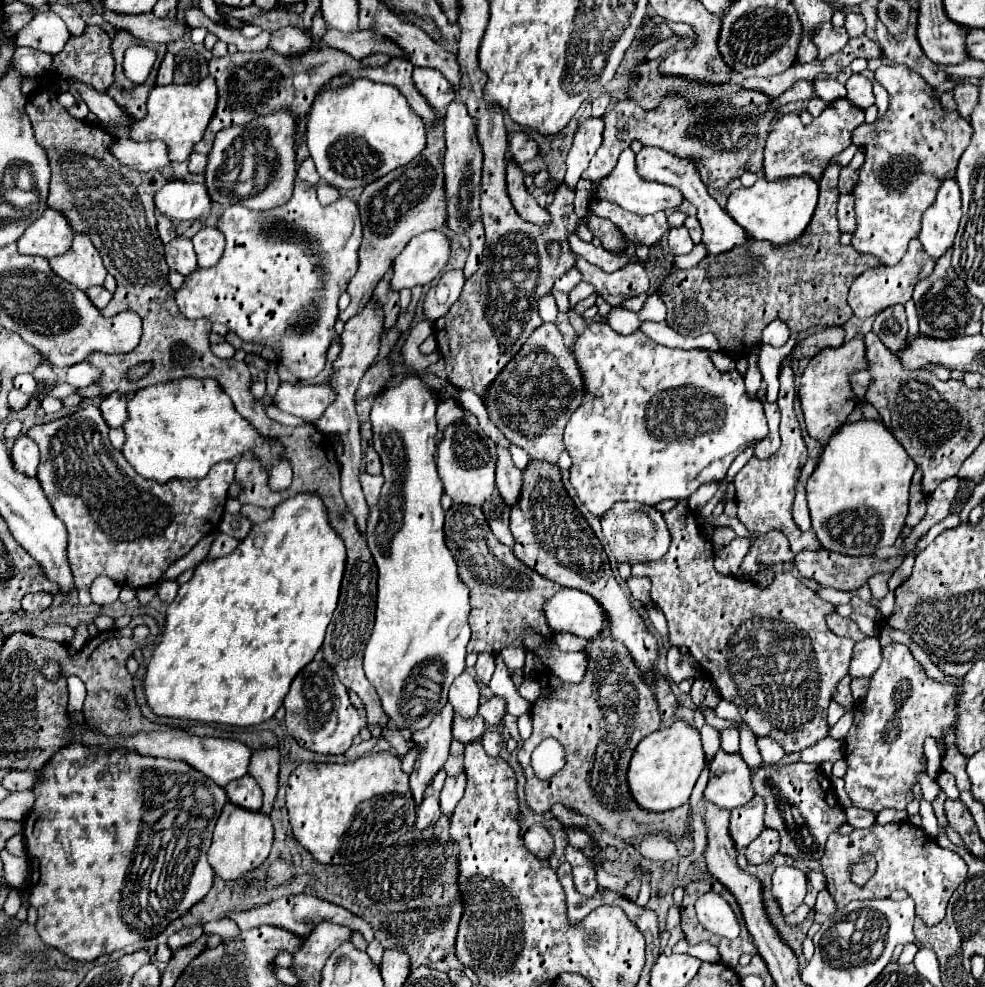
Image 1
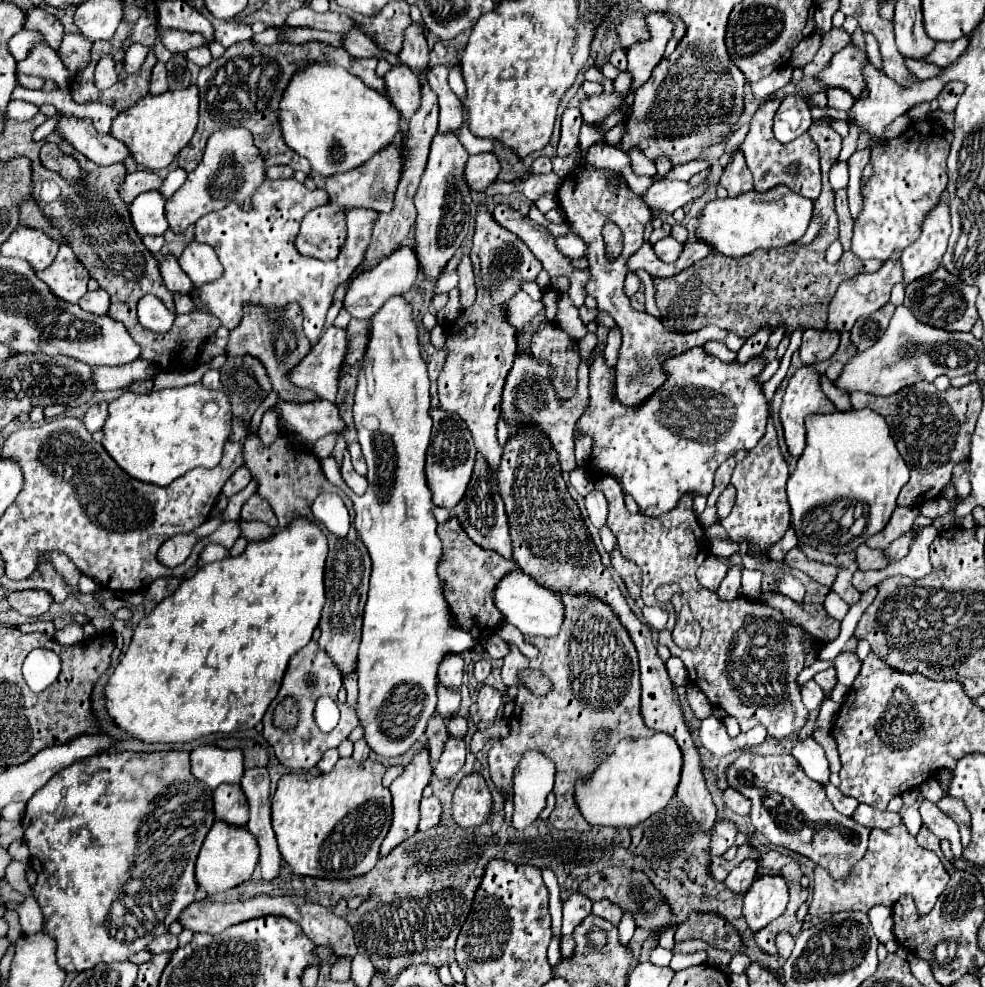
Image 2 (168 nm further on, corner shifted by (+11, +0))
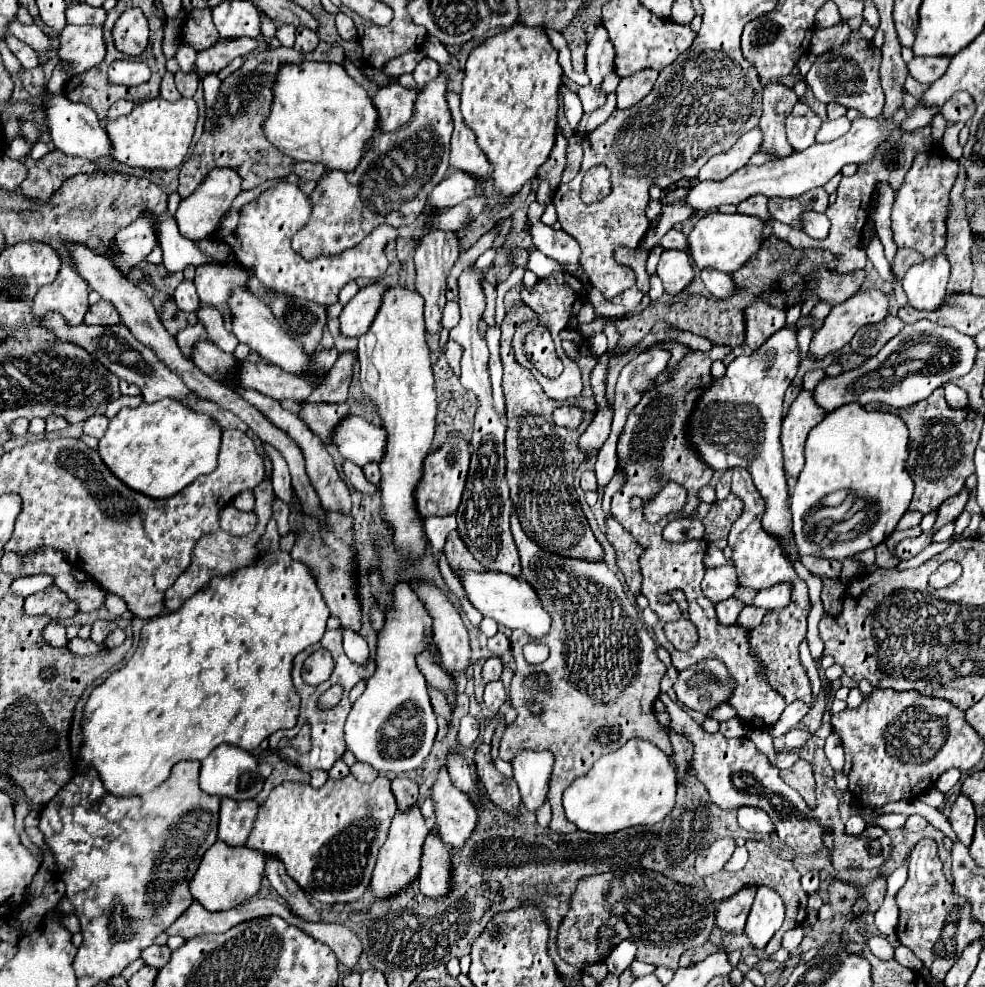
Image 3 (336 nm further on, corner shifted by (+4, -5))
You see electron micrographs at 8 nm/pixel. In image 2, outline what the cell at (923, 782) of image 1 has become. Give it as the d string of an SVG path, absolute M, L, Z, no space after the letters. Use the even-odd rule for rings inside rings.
M924 800L920 806L920 814L924 820L924 826L934 832L938 838L946 838L952 844L952 852L956 858L962 858L962 844L960 844L960 834L958 834L958 826L954 824L952 818L948 818L944 812L940 812L938 806L934 806L932 802Z

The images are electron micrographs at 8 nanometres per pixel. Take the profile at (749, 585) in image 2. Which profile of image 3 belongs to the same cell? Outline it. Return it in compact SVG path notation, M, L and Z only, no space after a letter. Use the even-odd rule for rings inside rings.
M713 545L707 549L707 555L705 555L706 568L709 569L722 565L729 565L729 563L731 563L731 559L727 559L721 549L717 549L717 547L713 547Z

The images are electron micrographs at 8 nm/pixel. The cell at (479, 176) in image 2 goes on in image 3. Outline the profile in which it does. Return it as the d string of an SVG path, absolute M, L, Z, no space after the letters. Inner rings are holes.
M453 171L449 173L429 195L425 209L449 209L459 205L461 201L475 197L479 191L479 181L475 177L467 177L467 173Z

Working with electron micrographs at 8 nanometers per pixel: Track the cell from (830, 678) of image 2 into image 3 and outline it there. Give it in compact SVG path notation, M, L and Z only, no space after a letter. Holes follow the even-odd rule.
M745 605L739 619L737 619L737 623L747 627L747 629L753 629L755 625L759 625L763 621L765 615L767 615L767 609L755 609L753 605Z

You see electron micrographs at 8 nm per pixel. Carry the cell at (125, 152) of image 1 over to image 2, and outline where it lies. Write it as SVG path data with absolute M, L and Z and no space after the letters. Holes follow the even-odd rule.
M68 114L58 116L56 132L64 138L76 152L84 154L88 160L110 166L116 162L124 162L128 158L128 148L120 144L110 134L100 134L90 118L76 118Z

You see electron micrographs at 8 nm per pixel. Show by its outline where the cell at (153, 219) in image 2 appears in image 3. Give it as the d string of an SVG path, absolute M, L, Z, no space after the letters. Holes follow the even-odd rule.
M139 215L137 221L117 231L113 245L115 245L115 251L119 251L119 255L113 257L113 263L121 273L125 273L133 265L139 265L157 245L155 225L151 225L147 217Z

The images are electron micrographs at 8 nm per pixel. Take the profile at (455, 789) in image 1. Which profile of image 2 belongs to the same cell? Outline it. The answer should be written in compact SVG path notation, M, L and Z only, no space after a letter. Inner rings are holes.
M448 734L448 738L444 742L442 756L440 756L438 764L434 766L434 774L440 780L454 776L464 766L464 756L466 756L466 740Z

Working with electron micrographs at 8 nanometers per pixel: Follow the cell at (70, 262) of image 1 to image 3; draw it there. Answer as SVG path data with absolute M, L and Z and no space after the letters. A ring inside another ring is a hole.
M67 261L61 265L57 279L51 285L43 285L33 299L35 317L47 311L59 311L69 325L83 323L89 309L89 285Z

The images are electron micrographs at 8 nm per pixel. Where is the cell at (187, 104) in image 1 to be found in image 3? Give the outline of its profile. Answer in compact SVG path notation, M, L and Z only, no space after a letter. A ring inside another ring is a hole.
M155 97L143 105L135 105L135 109L107 123L107 135L113 145L113 157L129 167L139 169L175 169L183 163L193 131L197 123L197 103L193 99L179 99L175 103L167 103L161 97Z

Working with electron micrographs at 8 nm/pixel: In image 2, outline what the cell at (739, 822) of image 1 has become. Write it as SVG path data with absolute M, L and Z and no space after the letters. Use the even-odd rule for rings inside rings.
M716 822L714 824L714 830L712 830L712 840L710 840L710 850L708 854L710 856L722 856L732 844L734 844L734 838L736 838L738 830L732 822Z

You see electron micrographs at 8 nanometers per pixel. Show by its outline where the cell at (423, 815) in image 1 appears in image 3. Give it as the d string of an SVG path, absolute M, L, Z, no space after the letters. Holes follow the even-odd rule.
M443 769L433 789L433 801L435 801L435 831L439 833L439 837L443 837L443 843L461 847L475 829L477 815L467 795L455 789L447 771Z

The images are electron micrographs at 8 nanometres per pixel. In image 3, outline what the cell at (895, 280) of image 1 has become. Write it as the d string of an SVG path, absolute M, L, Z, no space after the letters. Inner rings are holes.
M861 289L859 293L855 293L855 297L849 297L847 301L835 305L831 309L831 313L825 317L821 329L815 333L813 341L811 341L811 349L809 349L809 355L815 355L815 357L825 357L825 355L831 355L831 353L837 353L843 345L847 345L853 335L867 323L877 323L877 321L883 321L883 317L889 313L889 297L879 291L879 289Z

